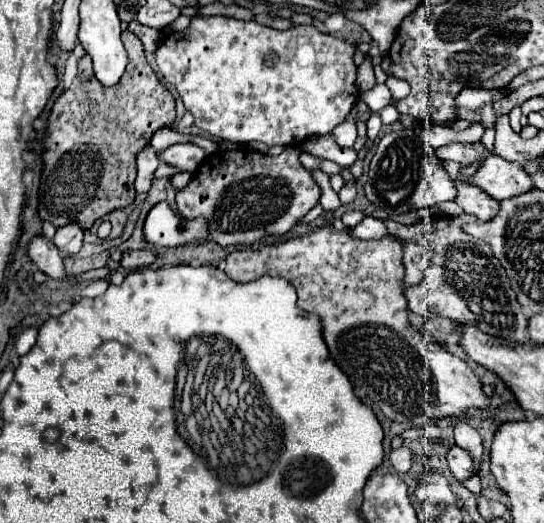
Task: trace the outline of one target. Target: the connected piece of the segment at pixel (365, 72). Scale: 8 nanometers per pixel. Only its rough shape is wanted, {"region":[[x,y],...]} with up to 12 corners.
{"region":[[369,58],[357,68],[357,86],[367,92],[375,86]]}

